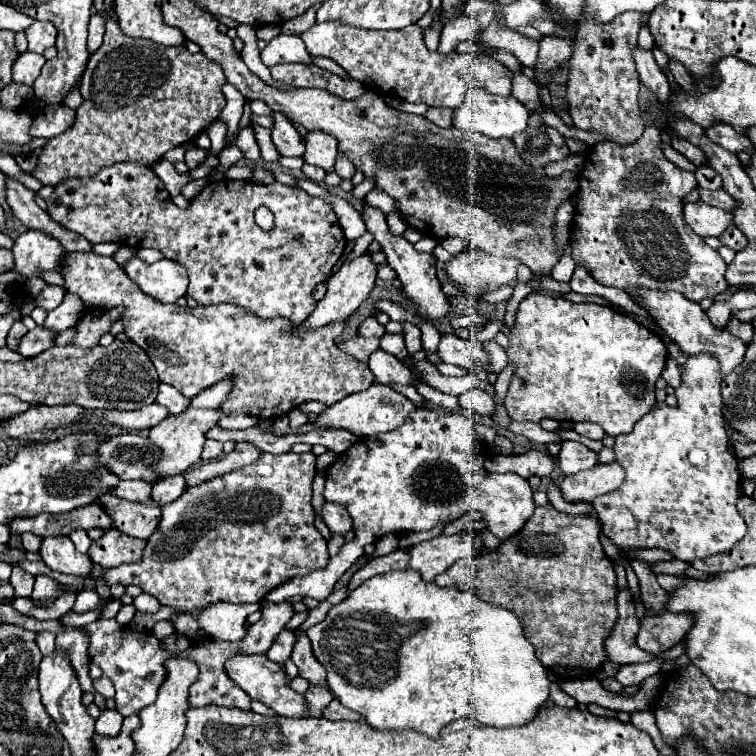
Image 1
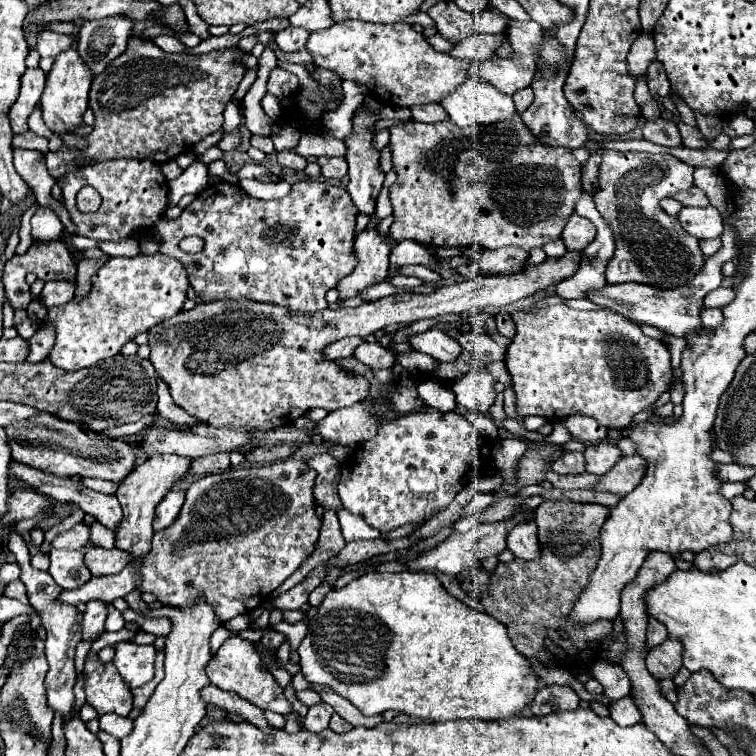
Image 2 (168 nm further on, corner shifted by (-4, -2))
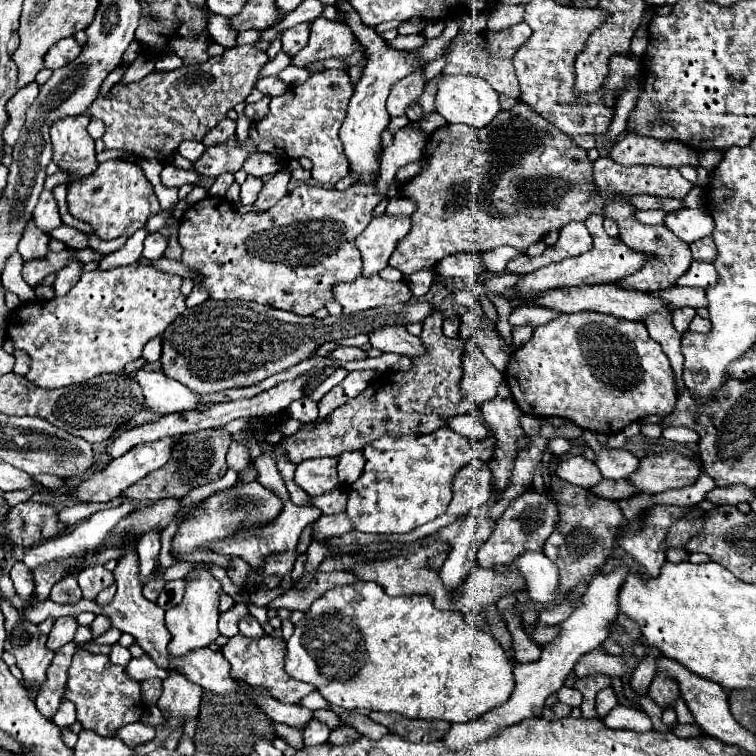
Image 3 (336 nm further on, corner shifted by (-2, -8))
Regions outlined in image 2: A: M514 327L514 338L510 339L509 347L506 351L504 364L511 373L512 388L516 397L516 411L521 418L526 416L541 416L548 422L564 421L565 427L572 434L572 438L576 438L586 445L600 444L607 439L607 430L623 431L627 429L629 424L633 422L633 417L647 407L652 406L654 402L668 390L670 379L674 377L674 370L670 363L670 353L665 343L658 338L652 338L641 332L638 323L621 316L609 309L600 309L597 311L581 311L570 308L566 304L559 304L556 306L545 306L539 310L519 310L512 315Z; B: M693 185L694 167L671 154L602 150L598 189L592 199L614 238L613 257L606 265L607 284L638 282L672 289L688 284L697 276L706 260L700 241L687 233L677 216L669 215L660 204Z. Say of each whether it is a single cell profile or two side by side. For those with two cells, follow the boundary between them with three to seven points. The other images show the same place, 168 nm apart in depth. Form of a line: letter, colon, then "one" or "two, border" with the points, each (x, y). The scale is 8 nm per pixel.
A: two, border (564, 421), (569, 415), (581, 413), (593, 417), (608, 428)
B: one

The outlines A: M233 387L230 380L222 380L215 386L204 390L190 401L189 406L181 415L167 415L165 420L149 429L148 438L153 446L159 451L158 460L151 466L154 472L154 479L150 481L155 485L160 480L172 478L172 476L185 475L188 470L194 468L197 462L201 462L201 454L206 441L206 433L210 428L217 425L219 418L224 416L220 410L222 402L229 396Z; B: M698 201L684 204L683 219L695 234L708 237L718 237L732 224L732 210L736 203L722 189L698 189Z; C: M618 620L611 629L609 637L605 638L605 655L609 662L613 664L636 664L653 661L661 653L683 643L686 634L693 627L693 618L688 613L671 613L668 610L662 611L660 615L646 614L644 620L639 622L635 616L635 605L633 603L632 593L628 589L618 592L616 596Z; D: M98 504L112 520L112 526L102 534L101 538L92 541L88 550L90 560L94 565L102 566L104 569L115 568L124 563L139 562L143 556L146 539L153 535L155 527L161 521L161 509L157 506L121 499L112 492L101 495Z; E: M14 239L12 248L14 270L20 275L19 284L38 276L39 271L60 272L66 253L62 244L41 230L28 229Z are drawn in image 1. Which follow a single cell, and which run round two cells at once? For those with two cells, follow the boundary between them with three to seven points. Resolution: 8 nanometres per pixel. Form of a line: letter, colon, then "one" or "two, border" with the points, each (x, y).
A: one
B: two, border (698, 201), (721, 207), (730, 212)
C: two, border (640, 622), (635, 641), (645, 652), (651, 653), (655, 657)
D: two, border (111, 528), (128, 534), (145, 540)
E: one

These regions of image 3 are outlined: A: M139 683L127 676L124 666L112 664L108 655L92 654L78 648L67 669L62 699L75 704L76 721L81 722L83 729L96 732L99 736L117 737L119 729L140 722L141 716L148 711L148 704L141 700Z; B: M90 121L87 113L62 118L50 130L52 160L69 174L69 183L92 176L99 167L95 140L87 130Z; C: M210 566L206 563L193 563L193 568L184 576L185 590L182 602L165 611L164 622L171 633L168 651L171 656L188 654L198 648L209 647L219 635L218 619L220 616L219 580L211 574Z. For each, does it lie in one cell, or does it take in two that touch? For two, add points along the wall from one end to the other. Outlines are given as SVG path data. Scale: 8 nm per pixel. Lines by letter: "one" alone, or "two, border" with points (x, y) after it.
A: one
B: one
C: one

